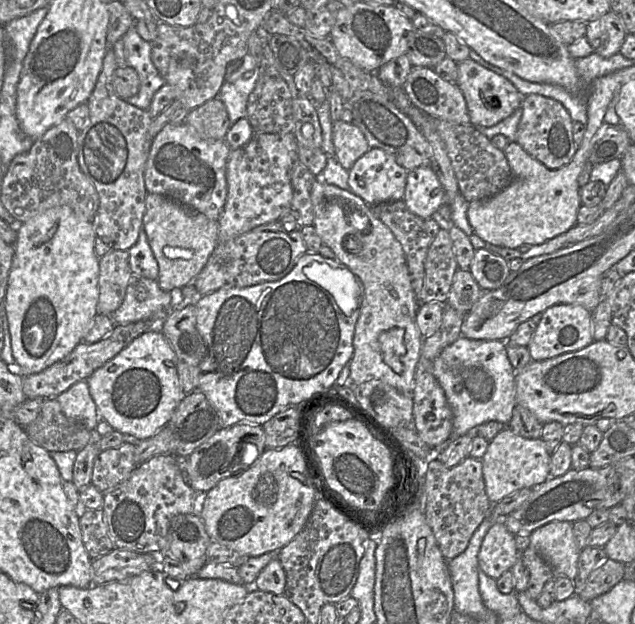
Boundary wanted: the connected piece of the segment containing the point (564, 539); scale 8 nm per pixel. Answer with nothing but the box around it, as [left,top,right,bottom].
[529,521,581,580]

